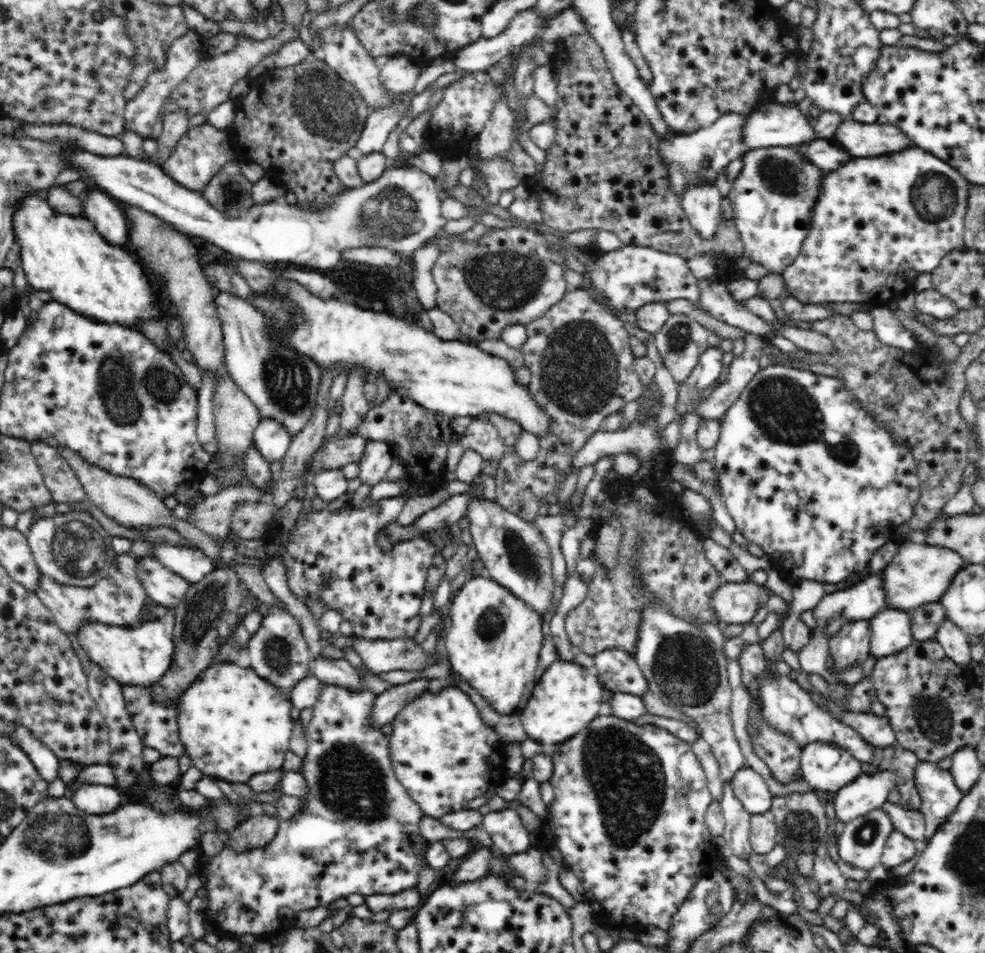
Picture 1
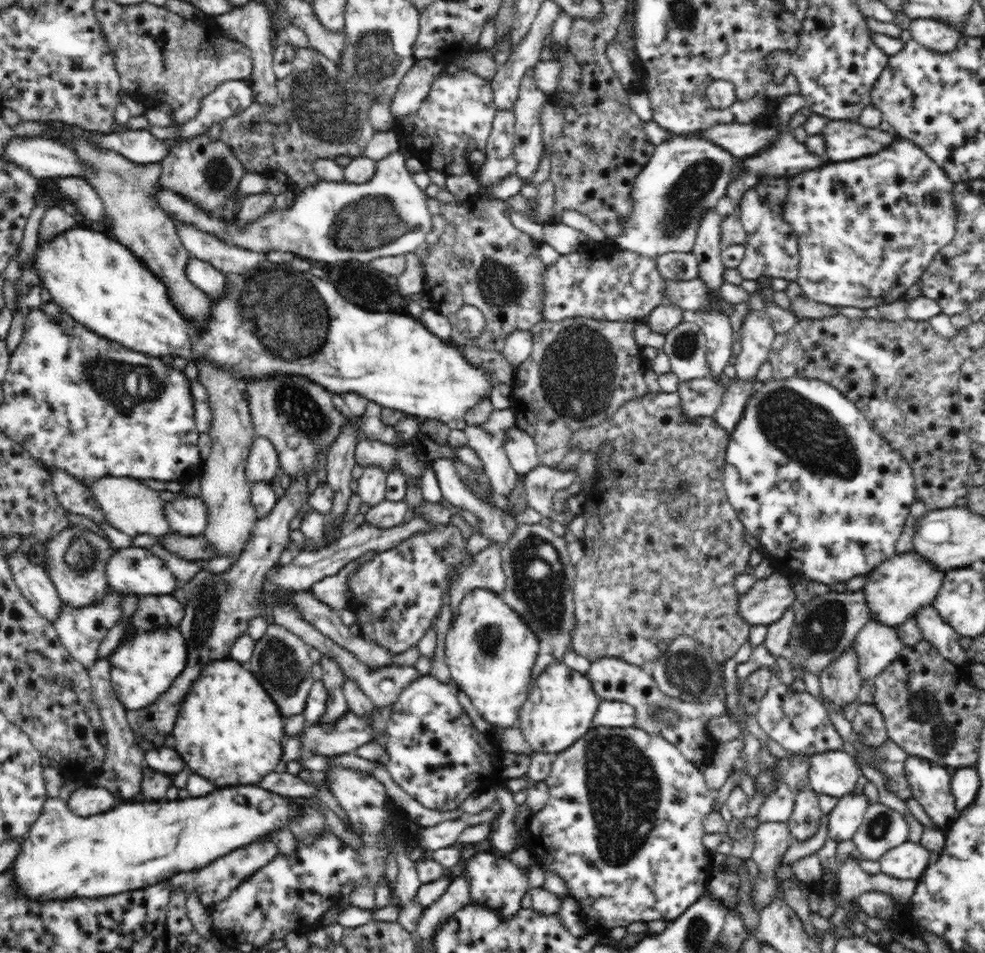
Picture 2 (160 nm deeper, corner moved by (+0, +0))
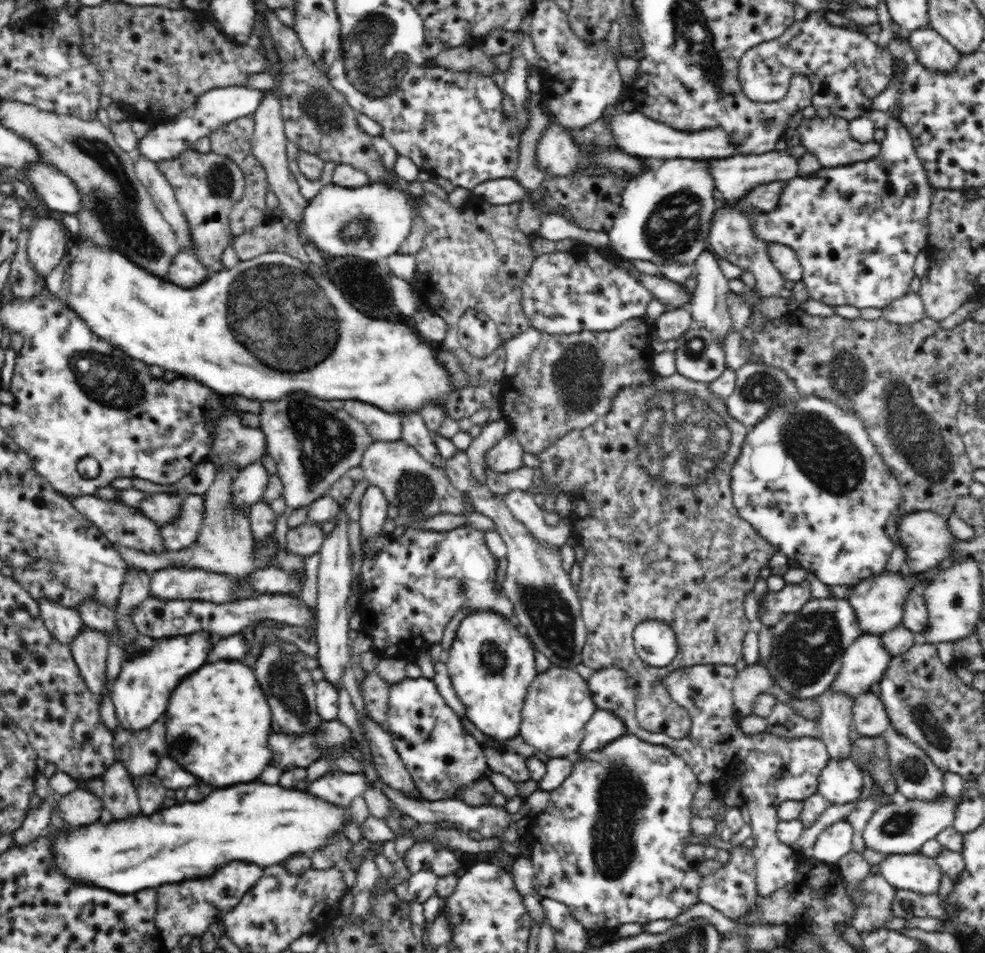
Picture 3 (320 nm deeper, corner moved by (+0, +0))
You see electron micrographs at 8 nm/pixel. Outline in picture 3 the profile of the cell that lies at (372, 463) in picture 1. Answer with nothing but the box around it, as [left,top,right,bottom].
[359,484,392,561]

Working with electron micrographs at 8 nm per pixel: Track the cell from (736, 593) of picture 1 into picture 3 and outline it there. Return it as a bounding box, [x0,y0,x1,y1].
[758,580,810,628]

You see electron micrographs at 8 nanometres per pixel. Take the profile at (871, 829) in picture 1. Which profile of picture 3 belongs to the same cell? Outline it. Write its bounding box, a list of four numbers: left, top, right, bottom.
[862,798,958,855]

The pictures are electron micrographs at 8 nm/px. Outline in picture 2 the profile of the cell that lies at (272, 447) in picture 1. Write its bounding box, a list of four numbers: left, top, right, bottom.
[245,436,280,483]

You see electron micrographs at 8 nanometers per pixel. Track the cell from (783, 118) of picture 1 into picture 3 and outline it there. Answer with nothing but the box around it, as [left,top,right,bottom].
[609,110,739,161]

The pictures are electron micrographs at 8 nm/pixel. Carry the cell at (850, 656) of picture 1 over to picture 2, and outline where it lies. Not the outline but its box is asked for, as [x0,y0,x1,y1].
[819,646,864,711]

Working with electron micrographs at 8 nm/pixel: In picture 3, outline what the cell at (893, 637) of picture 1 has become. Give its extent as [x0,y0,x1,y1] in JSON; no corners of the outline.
[832,634,892,700]

